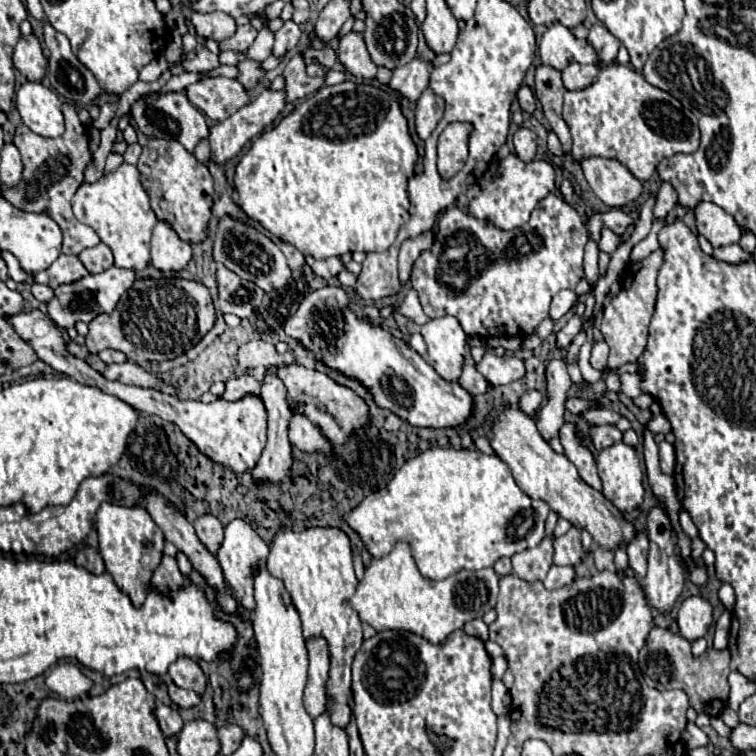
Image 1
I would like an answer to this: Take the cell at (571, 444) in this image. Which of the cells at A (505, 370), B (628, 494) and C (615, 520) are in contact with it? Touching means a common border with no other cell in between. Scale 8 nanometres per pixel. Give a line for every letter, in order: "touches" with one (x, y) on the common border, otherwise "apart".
A: apart
B: touches (598, 473)
C: touches (580, 475)

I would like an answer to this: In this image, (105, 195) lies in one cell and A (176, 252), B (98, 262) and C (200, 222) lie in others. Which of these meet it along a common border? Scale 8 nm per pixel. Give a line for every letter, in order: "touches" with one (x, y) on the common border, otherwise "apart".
A: touches (149, 242)
B: touches (111, 251)
C: touches (146, 193)

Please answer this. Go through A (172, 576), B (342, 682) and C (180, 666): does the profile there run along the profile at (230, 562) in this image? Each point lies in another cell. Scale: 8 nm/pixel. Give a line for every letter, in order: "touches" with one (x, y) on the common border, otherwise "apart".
A: apart
B: touches (268, 554)
C: apart

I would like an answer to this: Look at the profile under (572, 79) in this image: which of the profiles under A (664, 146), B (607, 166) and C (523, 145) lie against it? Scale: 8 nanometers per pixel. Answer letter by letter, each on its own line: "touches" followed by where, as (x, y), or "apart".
A: touches (587, 85)
B: apart
C: apart

